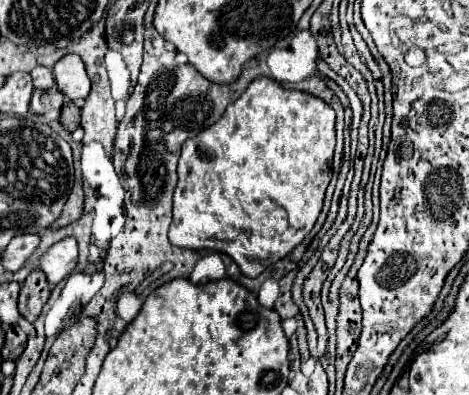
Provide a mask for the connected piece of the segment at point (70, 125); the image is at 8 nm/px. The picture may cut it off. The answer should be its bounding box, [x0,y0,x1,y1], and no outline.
[60,99,80,133]

